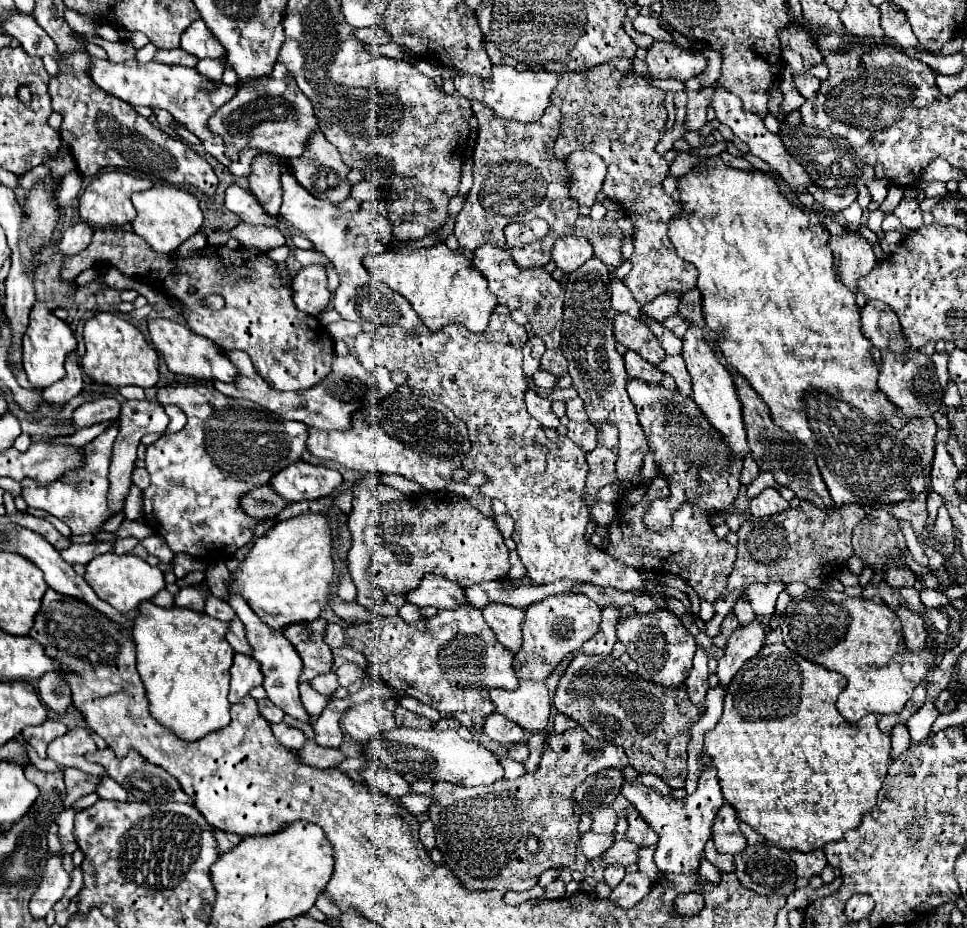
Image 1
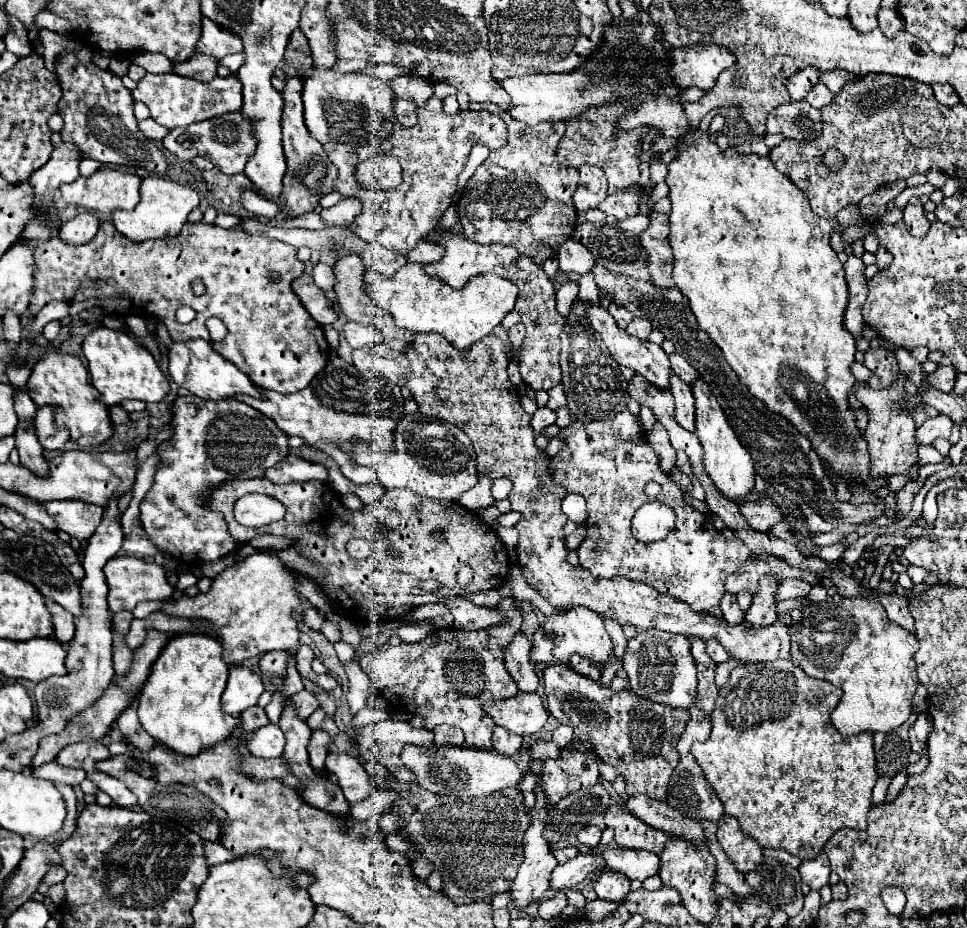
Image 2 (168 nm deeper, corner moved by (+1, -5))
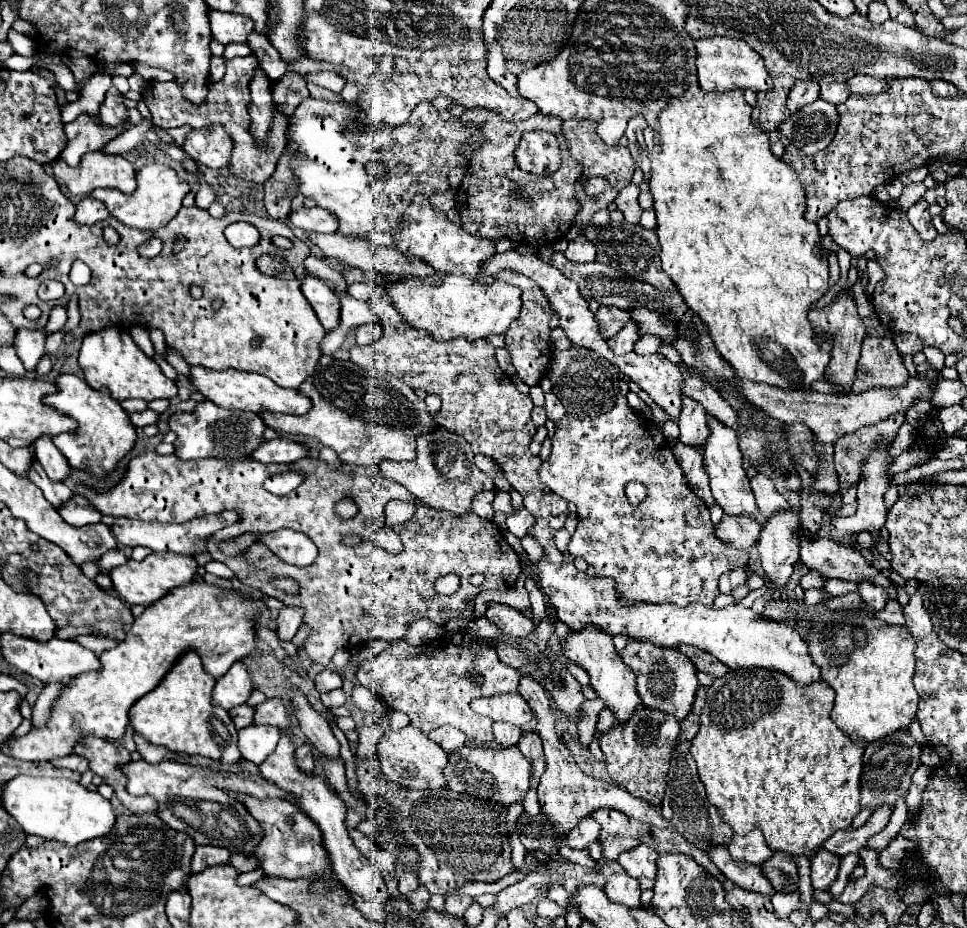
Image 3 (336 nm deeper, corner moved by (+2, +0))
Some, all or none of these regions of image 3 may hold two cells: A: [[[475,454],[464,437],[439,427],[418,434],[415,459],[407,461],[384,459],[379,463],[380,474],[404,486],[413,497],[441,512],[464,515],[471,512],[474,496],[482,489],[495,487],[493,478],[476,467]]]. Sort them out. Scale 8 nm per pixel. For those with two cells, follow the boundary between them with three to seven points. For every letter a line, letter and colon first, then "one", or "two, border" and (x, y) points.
A: one

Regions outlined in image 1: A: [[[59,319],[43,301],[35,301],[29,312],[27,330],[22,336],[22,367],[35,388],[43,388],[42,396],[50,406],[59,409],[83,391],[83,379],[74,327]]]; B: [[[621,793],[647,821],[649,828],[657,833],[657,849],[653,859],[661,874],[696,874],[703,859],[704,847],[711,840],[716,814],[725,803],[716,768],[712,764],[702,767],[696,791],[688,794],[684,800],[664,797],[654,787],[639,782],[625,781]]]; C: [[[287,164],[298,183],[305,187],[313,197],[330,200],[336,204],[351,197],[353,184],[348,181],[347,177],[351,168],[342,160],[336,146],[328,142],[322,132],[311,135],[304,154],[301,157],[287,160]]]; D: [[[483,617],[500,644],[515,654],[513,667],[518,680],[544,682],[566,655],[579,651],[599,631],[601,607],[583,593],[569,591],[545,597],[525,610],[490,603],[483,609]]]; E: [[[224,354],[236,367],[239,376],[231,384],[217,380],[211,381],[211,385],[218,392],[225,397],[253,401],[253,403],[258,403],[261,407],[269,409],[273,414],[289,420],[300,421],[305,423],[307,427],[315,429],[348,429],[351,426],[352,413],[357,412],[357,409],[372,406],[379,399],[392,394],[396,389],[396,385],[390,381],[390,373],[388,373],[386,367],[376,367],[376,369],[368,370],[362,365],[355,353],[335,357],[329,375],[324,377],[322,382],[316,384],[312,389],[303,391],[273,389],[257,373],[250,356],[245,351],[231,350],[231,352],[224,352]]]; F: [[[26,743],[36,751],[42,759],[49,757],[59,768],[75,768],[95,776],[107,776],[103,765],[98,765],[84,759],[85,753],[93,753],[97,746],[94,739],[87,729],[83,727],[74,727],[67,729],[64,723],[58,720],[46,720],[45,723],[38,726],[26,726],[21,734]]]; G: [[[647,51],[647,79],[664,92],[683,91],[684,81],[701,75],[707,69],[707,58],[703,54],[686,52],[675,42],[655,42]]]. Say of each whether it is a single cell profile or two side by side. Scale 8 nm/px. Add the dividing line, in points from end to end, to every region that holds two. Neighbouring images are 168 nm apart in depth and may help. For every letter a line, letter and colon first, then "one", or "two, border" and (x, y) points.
A: two, border (75, 350), (72, 350), (64, 360), (65, 375), (43, 388)
B: one
C: one
D: two, border (525, 610), (520, 624), (521, 644), (515, 654)
E: one
F: two, border (67, 729), (47, 746), (47, 756)
G: two, border (649, 80), (673, 78), (682, 82)

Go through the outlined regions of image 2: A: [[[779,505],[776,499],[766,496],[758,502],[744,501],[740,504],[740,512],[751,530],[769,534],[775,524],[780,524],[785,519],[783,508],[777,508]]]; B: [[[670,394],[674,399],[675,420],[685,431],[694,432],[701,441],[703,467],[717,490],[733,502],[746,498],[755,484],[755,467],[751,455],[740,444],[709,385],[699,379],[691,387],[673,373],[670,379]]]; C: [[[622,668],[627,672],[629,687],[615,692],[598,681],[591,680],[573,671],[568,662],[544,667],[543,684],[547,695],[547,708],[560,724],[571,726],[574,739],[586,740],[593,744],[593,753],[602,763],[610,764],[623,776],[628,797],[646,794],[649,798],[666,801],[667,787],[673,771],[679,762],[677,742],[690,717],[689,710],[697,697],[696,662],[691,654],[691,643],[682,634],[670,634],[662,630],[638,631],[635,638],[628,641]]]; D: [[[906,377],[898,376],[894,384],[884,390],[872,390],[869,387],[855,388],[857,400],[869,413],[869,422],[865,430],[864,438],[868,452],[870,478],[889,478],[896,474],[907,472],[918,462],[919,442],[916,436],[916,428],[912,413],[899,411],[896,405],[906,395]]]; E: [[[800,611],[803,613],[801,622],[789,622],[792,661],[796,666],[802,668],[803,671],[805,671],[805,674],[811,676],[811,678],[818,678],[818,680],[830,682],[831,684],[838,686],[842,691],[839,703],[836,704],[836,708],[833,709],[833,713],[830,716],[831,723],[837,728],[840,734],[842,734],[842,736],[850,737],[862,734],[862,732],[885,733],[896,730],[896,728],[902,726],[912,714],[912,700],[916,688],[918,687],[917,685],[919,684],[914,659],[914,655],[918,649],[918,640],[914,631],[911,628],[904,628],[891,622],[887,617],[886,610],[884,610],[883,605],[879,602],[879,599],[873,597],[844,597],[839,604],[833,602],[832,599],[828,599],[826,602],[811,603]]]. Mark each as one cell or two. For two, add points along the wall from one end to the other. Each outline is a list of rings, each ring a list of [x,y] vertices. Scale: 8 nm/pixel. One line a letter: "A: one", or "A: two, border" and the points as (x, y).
A: one
B: two, border (692, 387), (691, 391), (695, 406), (694, 432)
C: two, border (628, 688), (641, 698), (687, 711)
D: one
E: one

